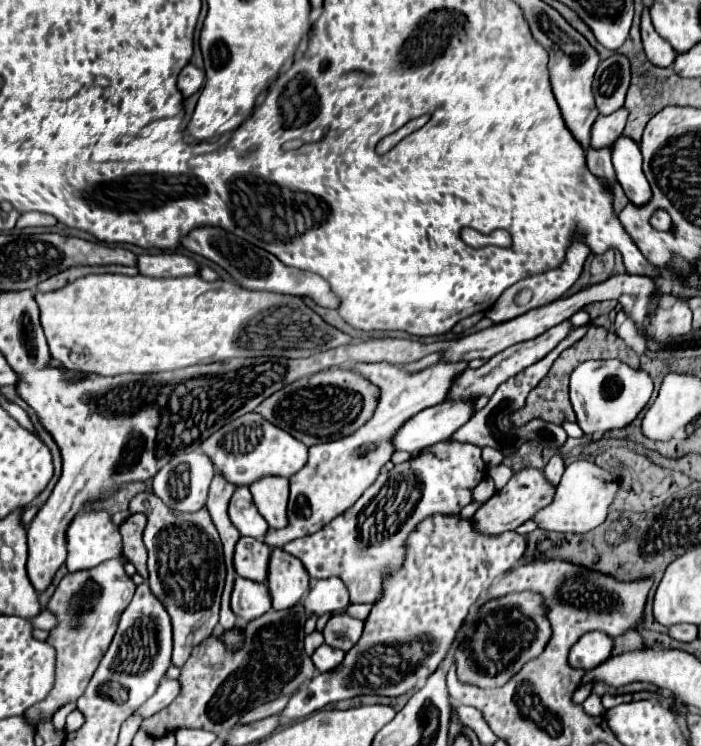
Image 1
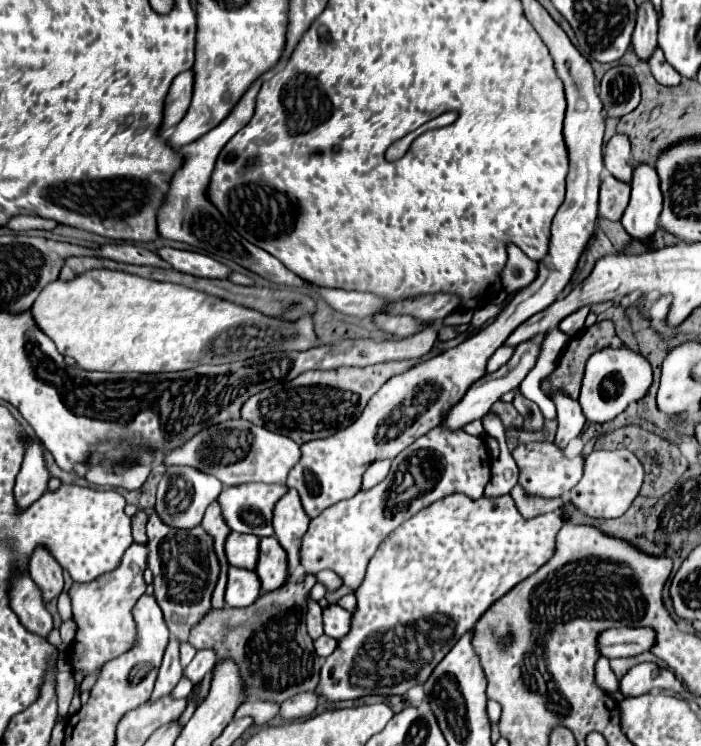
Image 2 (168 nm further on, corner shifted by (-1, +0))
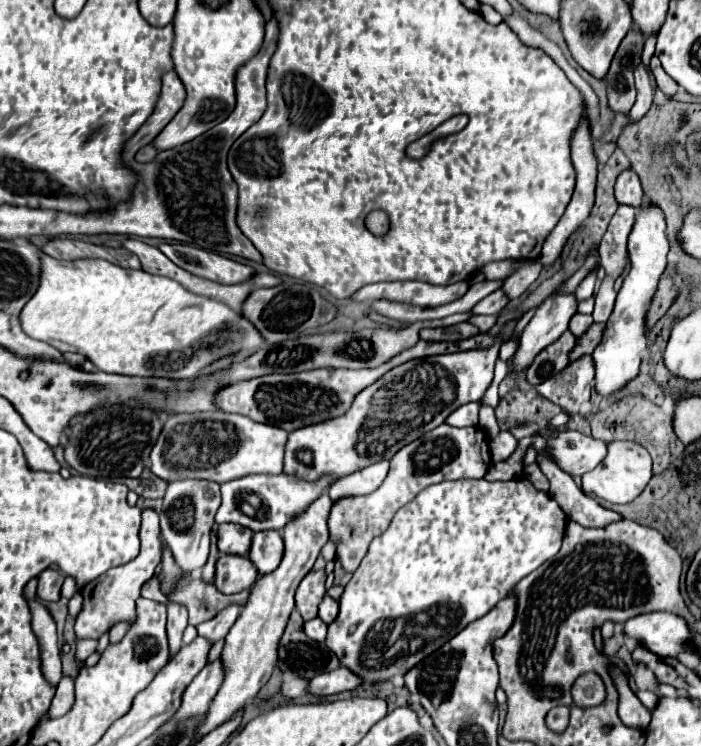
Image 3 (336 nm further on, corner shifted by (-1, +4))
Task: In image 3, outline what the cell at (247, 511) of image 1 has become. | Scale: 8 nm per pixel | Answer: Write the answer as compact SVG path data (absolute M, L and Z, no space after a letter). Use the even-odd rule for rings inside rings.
M286 473L280 475L248 475L222 485L222 505L216 513L216 523L238 523L248 529L264 531L264 519L274 529L282 529L290 517L302 513L312 501L316 501L332 483L332 477L324 477L318 483L300 481Z

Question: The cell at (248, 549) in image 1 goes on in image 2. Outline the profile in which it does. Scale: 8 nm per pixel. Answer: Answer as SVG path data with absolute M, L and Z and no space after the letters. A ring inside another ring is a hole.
M230 531L224 545L230 565L242 567L242 569L254 569L258 561L258 541L260 541L258 537Z

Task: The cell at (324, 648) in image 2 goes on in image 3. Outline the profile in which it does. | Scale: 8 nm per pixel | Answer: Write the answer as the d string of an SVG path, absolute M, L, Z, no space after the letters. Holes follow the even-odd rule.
M320 617L304 623L306 635L308 635L310 639L314 639L314 641L326 641L326 627L328 627L328 625L326 625Z

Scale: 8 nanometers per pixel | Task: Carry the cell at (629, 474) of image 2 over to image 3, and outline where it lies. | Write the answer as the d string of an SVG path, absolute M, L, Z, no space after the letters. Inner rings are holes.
M612 441L608 443L608 455L604 457L604 461L596 469L584 473L582 491L586 495L610 501L614 505L622 505L634 501L644 491L650 477L652 477L652 459L642 445L634 441Z

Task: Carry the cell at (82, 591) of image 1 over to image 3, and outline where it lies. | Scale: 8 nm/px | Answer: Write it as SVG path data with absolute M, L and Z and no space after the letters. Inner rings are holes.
M152 509L142 511L142 527L140 527L140 553L136 559L132 559L126 565L114 567L100 575L98 579L90 581L82 587L82 611L76 617L76 637L80 639L100 639L104 633L108 633L116 623L128 623L132 627L136 623L136 599L140 597L142 585L152 579L156 565L160 563L160 525L158 525L158 513Z

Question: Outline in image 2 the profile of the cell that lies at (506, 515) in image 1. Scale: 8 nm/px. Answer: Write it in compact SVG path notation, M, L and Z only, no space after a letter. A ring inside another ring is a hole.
M532 441L518 445L512 451L514 461L520 467L520 485L524 485L530 495L540 495L540 497L566 497L570 489L582 479L584 473L584 455L576 457L566 457L566 453L554 443L554 441Z

